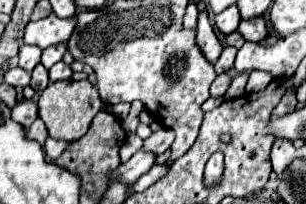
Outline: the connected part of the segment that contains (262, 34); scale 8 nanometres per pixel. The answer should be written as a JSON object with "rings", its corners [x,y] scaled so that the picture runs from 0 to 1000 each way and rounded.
{"rings":[[[840,83],[840,93],[807,93],[807,103],[788,103],[781,123],[781,162],[807,191],[807,201],[859,201],[873,172],[879,172],[879,142],[873,142],[873,113],[859,83]]]}

